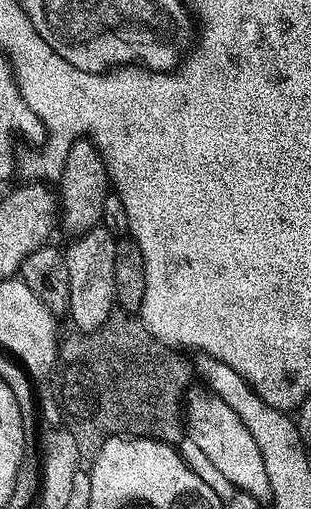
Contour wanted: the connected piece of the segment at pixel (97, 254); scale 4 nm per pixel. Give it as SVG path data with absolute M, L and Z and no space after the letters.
M93 227L81 233L69 249L63 250L66 275L70 283L70 303L67 316L72 317L77 330L92 333L100 329L113 316L116 305L114 291L114 251L117 238L101 227Z

